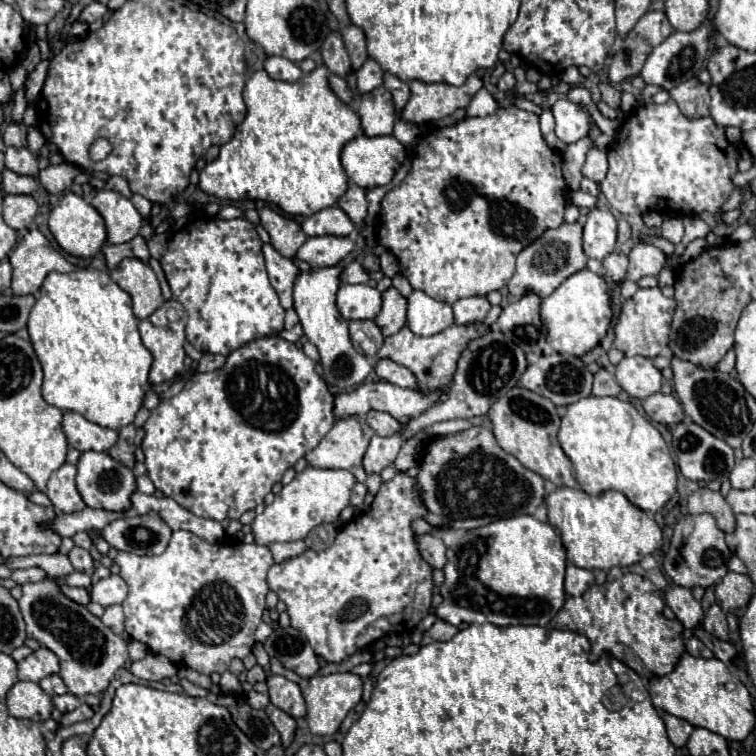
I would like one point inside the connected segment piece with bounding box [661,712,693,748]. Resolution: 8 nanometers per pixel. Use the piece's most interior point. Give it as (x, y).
(679, 730)

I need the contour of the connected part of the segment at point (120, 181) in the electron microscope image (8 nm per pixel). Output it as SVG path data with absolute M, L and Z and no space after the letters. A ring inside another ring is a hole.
M111 176L111 178L107 180L105 188L109 188L109 190L117 190L117 192L119 192L121 196L125 196L125 198L131 198L131 196L133 196L133 192L129 190L129 184L127 184L125 178L121 178L121 176Z

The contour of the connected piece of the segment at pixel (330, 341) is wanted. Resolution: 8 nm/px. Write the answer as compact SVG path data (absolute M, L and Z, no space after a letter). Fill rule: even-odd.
M323 266L323 268L313 268L309 272L299 272L293 284L293 304L295 312L299 316L303 334L309 338L319 348L321 354L321 366L323 366L323 378L327 384L335 384L341 390L351 390L357 384L361 384L367 374L371 372L369 360L359 354L351 340L349 340L349 322L339 314L335 306L335 294L341 286L341 270L343 266Z

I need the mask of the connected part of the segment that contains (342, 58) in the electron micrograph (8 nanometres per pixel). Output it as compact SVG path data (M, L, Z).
M329 32L329 36L325 38L323 46L321 46L321 56L325 66L339 76L347 76L351 70L351 62L349 62L349 54L345 50L343 38L339 32Z

